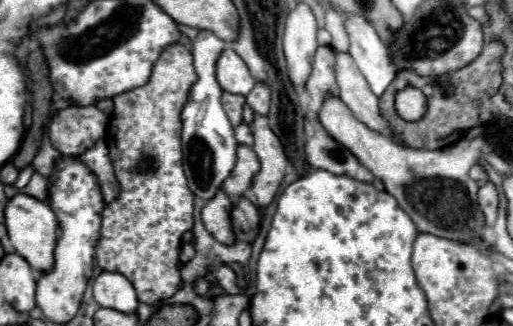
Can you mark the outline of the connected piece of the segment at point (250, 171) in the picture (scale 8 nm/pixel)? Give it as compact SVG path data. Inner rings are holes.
M238 145L238 159L236 167L232 169L230 177L224 181L222 189L232 197L240 199L246 189L250 189L254 175L258 173L258 155L254 155L254 149L248 145Z

